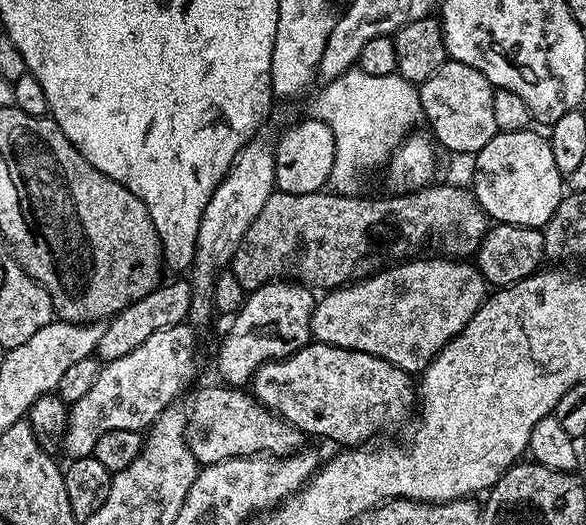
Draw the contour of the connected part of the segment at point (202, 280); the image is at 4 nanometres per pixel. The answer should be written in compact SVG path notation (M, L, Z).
M258 135L237 152L233 166L229 173L215 187L211 199L201 216L197 230L197 246L191 266L191 284L193 286L193 302L189 308L188 320L194 326L200 327L209 321L209 316L214 316L213 288L218 273L222 272L232 262L235 251L247 235L247 227L259 219L259 211L267 203L267 199L275 192L277 183L277 154L272 144L268 145Z

